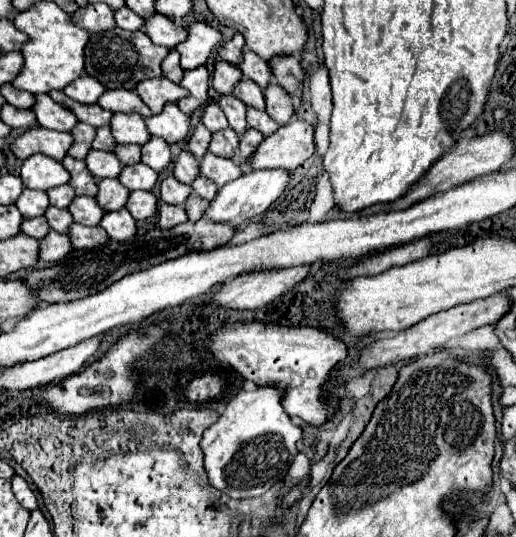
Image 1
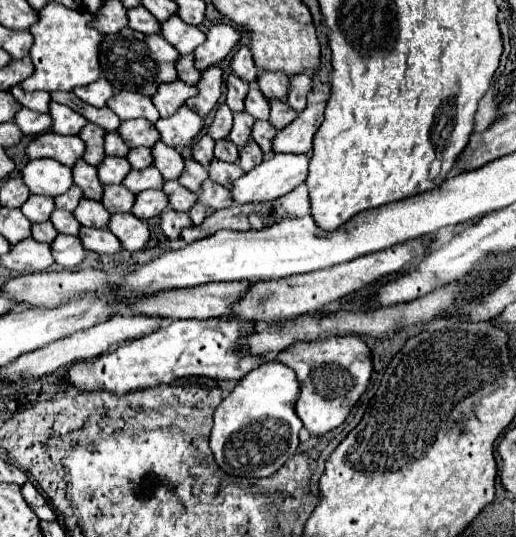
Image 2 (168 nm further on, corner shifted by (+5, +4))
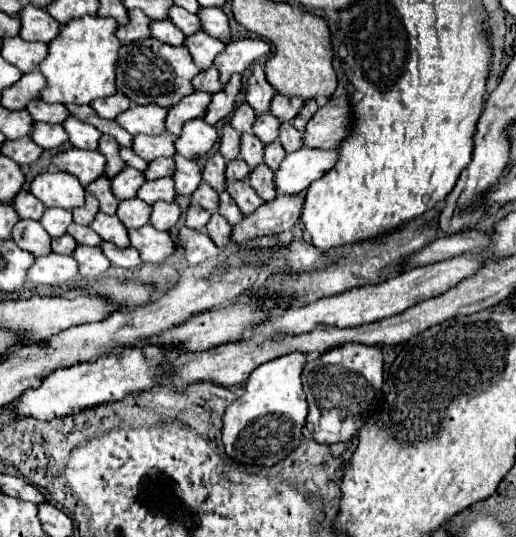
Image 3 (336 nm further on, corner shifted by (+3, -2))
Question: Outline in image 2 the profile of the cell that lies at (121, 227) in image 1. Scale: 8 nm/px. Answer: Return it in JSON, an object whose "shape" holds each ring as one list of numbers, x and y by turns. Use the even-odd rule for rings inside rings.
{"shape":[[113,214,109,222,109,230,121,240,123,248,129,252,141,250,149,240,149,226,147,222,139,220,133,214]]}

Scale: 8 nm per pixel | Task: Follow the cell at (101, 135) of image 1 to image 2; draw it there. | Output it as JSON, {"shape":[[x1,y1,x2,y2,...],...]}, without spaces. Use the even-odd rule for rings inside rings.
{"shape":[[117,132,113,134,107,134,105,136,105,152,109,154,109,156,127,156,127,152,129,152,129,146,123,142,123,138,119,138,117,136]]}

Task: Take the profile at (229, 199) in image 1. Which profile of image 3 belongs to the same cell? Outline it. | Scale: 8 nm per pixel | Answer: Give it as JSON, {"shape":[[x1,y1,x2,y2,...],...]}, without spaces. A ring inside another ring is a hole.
{"shape":[[301,148,291,152,273,174,273,186,279,194,301,194,307,186,321,178,337,160,335,150,309,150]]}

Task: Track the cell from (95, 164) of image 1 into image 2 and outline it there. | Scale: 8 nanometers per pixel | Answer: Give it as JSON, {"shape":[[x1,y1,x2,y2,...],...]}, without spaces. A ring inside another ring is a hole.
{"shape":[[107,156,103,164,97,166,97,170,99,170,99,178,103,184,121,184,127,172,131,172,131,164,127,164,125,158]]}

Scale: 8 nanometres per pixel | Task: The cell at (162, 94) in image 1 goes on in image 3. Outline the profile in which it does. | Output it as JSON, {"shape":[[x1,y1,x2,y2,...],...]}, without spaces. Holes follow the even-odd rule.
{"shape":[[193,92,193,94,181,98,179,104,171,106,169,112,167,112,167,118,165,118,167,132,177,136,181,132,183,122,203,116,203,112,205,112,205,108,209,104,209,96,211,94,207,94,207,92]]}

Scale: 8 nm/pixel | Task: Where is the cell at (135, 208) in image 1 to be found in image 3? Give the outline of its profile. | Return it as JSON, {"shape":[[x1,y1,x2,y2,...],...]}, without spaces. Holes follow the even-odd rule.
{"shape":[[155,202,153,206,153,212,151,212,151,224,157,228,157,230,169,230,177,224,179,216,181,216,181,210,175,202]]}

